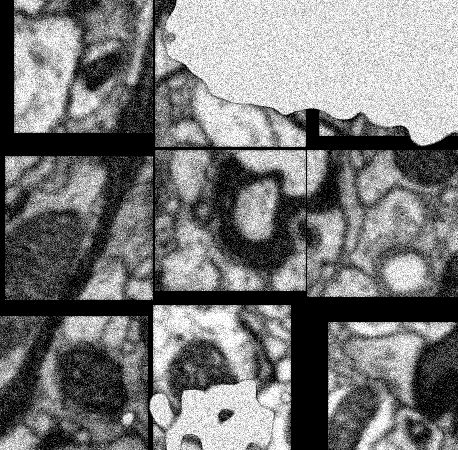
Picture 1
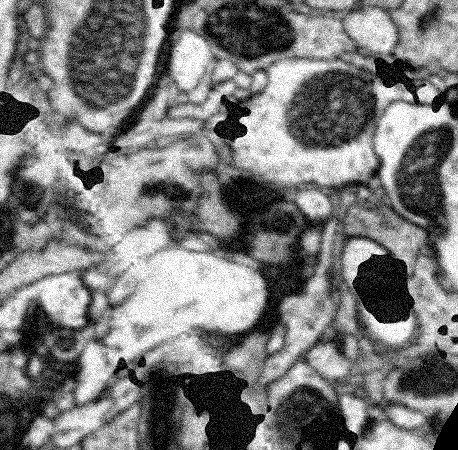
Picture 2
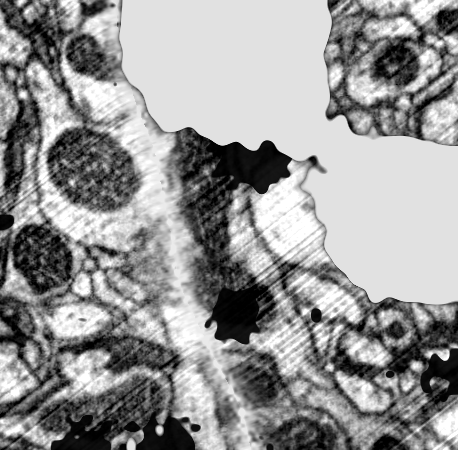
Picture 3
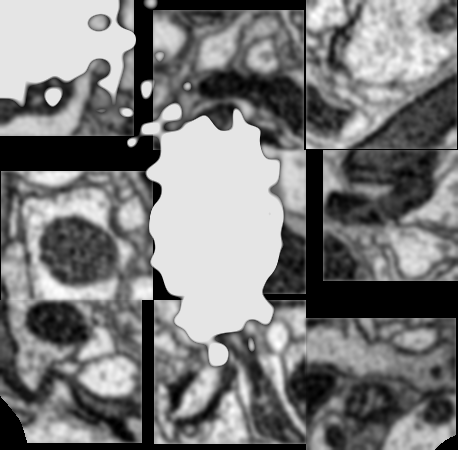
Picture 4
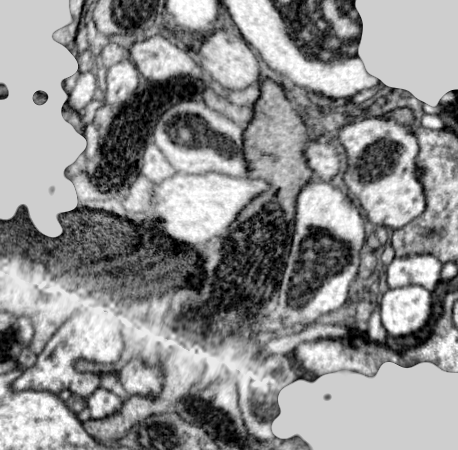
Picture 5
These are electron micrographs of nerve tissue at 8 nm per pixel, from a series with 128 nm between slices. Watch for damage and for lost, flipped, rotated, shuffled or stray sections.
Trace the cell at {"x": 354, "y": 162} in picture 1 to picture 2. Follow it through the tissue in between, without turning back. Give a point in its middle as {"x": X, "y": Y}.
{"x": 277, "y": 333}

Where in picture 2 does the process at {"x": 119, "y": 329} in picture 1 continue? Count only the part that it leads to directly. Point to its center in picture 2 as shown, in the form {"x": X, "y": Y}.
{"x": 223, "y": 69}

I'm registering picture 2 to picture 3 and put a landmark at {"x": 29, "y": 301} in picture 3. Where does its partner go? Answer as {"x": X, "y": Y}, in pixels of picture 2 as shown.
{"x": 232, "y": 4}

